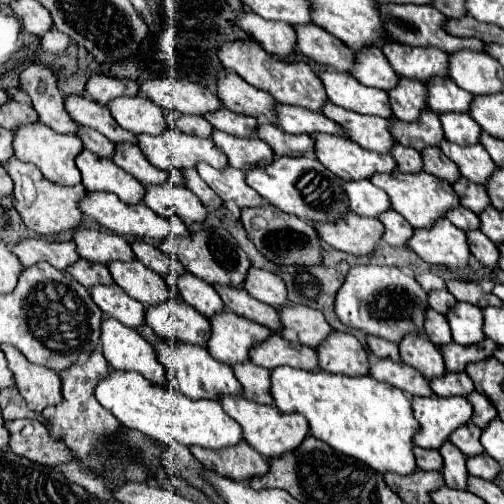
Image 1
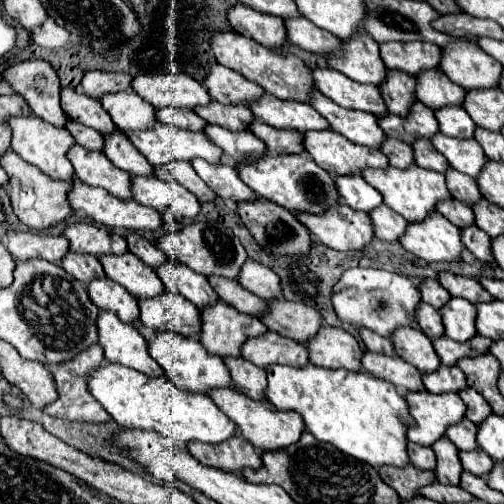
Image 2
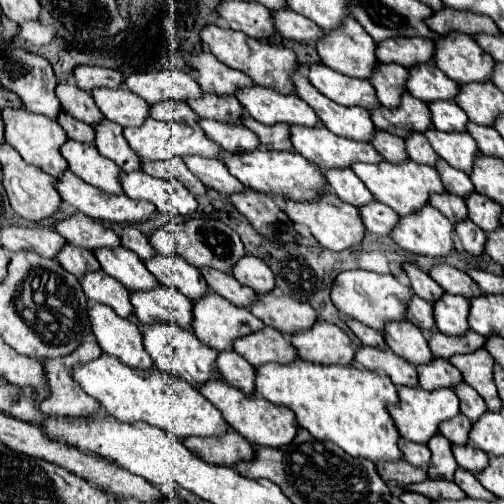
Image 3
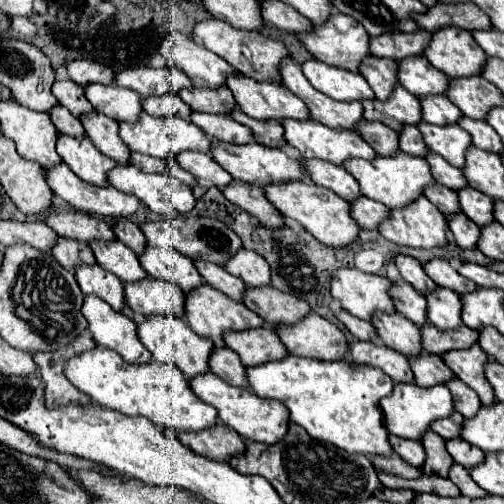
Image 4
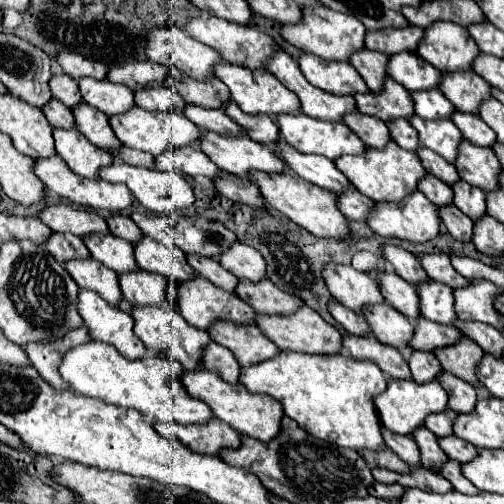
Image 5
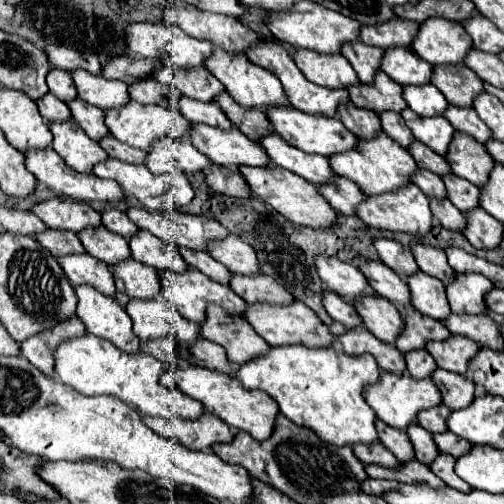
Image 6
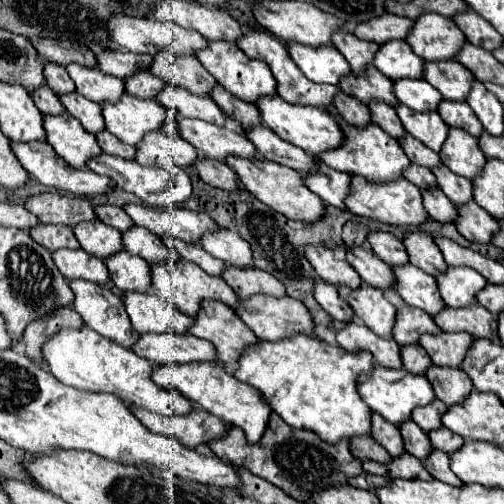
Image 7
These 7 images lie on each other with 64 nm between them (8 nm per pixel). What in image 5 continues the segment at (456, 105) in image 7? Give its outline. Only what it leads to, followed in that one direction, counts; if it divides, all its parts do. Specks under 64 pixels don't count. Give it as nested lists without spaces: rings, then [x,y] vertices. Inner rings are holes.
[[[454,112],[452,122],[460,128],[460,132],[464,132],[466,140],[470,140],[472,144],[486,146],[486,148],[496,144],[496,132],[480,116],[472,116],[472,114],[464,114],[464,112]]]

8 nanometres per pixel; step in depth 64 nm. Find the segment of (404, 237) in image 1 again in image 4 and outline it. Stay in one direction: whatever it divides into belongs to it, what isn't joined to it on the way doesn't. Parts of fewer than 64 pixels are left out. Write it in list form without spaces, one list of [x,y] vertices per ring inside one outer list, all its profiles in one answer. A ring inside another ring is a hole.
[[[362,196],[362,200],[356,200],[356,202],[350,202],[352,206],[352,216],[354,220],[358,220],[360,228],[364,230],[378,230],[378,226],[390,218],[390,210],[376,202],[376,200],[368,200]]]

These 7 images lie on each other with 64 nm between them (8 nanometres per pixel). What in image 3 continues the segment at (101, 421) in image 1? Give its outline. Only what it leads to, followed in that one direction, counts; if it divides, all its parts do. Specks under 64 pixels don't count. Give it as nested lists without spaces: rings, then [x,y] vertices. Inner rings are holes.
[[[86,340],[80,348],[76,348],[76,352],[72,352],[68,356],[62,356],[62,358],[56,358],[56,360],[44,360],[44,370],[46,370],[46,378],[48,378],[48,386],[52,390],[52,396],[48,400],[40,402],[40,410],[44,414],[66,414],[68,418],[70,416],[96,416],[98,412],[102,412],[100,404],[92,396],[88,396],[78,386],[78,382],[72,378],[72,370],[78,364],[86,364],[90,360],[96,360],[100,354],[102,354],[102,350],[98,346],[98,342],[96,340]]]

